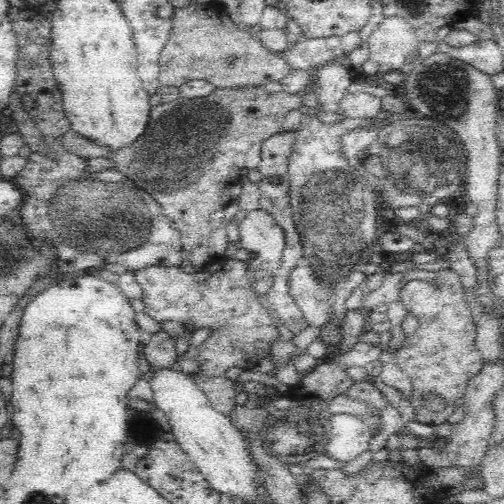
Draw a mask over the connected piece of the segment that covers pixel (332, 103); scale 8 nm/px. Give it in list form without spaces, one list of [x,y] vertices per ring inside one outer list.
[[[344,59],[328,62],[313,71],[311,84],[323,107],[317,114],[317,120],[327,124],[342,121],[338,117],[342,113],[339,104],[354,82],[351,71]]]

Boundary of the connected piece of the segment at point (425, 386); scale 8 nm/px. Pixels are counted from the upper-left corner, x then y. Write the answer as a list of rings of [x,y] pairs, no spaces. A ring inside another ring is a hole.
[[[450,267],[440,269],[437,272],[436,278],[430,281],[416,279],[406,282],[402,290],[400,290],[400,298],[409,314],[418,318],[419,326],[411,335],[406,337],[401,348],[395,352],[397,357],[396,363],[410,379],[412,390],[409,400],[417,416],[417,422],[442,426],[442,424],[448,423],[448,419],[456,412],[456,408],[460,405],[459,402],[463,398],[466,384],[479,373],[479,370],[485,364],[483,357],[476,349],[476,345],[474,345],[476,340],[474,315],[472,315],[472,309],[470,309],[470,305],[466,301],[466,293],[464,293],[464,285],[460,284],[460,276],[458,272]],[[427,392],[434,392],[447,400],[447,407],[441,413],[435,415],[427,411],[426,407],[424,409],[422,406],[422,396]]]

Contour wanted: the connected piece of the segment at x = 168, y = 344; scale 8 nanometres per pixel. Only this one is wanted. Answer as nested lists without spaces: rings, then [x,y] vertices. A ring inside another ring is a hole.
[[[163,329],[161,333],[155,334],[150,341],[144,344],[146,361],[151,366],[151,371],[170,369],[179,371],[177,361],[179,353],[176,348],[175,338],[166,334]]]

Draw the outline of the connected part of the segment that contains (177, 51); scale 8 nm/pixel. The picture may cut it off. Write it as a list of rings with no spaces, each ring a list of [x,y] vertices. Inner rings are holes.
[[[195,4],[191,7],[178,8],[174,12],[174,27],[169,37],[168,44],[164,47],[159,59],[159,84],[160,87],[182,88],[191,80],[204,80],[215,89],[228,89],[232,87],[263,87],[272,81],[281,82],[293,74],[291,67],[281,58],[280,54],[272,54],[262,43],[257,35],[242,31],[238,24],[230,19],[230,15],[222,5]],[[231,56],[236,57],[235,62],[229,66],[226,63]]]

